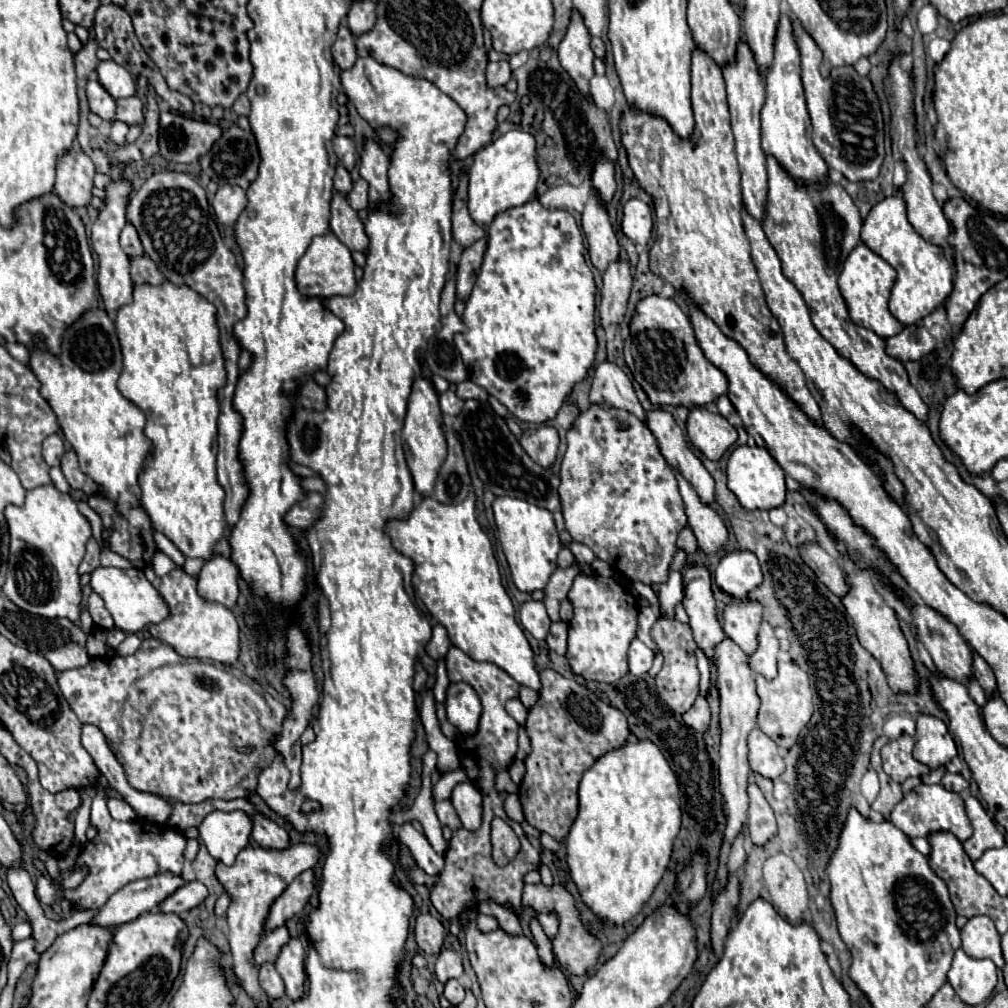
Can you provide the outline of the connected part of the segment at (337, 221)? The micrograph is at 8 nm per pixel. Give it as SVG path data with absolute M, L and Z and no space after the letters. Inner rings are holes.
M335 191L333 199L331 199L331 231L351 251L363 251L365 253L367 235L365 235L363 223L357 217L357 211L349 205L347 197L339 191Z

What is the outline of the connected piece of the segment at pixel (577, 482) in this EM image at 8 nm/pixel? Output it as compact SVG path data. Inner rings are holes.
M591 405L587 411L581 411L567 431L567 451L561 463L559 497L565 527L573 541L587 545L597 559L609 563L633 583L641 581L645 585L661 585L667 581L673 555L677 553L677 537L687 525L687 515L677 479L669 463L663 459L657 439L645 421L637 419L625 409L615 407L603 409L601 405Z

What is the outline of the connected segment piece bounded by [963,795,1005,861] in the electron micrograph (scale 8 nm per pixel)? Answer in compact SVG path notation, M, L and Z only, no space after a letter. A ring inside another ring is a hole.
M973 795L965 797L965 809L973 825L973 835L963 843L963 847L973 861L979 859L985 851L1005 845L1003 833L997 829L993 819L987 815L987 811L981 807L981 803Z

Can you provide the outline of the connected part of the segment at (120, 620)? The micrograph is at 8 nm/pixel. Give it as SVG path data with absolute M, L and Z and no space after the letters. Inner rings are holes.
M97 567L91 573L91 587L105 601L105 607L111 613L115 627L125 633L147 631L151 625L157 625L169 617L169 607L165 605L161 593L149 583L149 579L139 569Z

